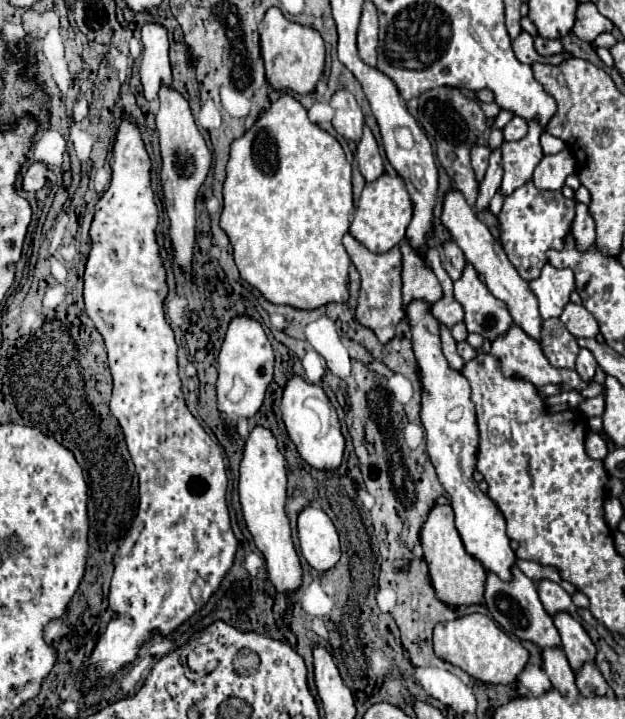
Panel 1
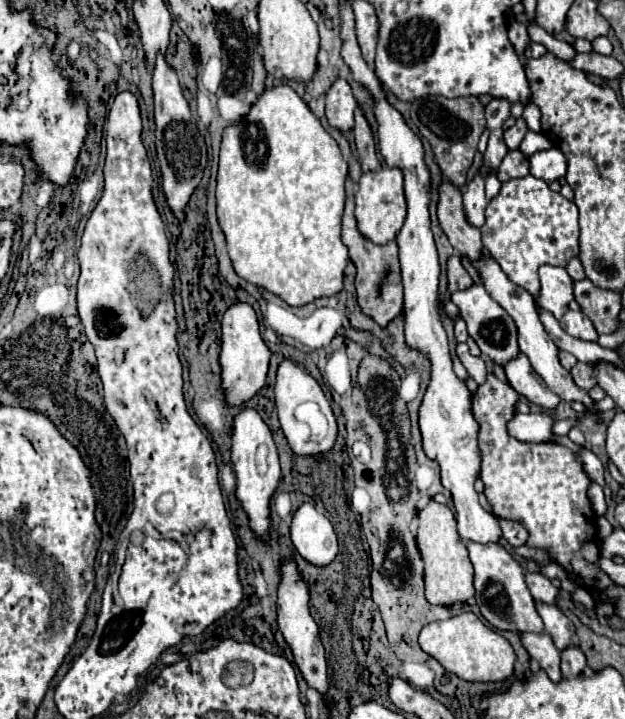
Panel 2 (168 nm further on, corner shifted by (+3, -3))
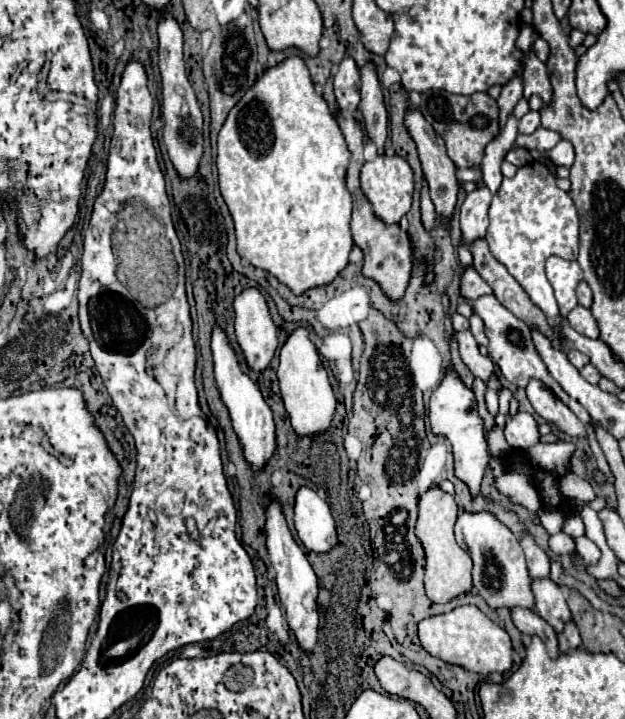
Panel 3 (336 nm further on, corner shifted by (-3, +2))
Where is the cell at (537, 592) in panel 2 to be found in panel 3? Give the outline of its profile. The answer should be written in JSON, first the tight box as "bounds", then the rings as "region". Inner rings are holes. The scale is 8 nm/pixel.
{"bounds":[520,534,550,578],"region":[[[524,534],[520,538],[520,544],[522,544],[524,554],[526,554],[530,576],[532,578],[548,578],[550,576],[550,560],[548,560],[548,554],[534,542],[534,538],[530,534]]]}

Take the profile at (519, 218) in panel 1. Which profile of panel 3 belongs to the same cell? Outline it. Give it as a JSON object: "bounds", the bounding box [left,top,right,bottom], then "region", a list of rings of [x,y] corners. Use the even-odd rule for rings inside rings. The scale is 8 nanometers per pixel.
{"bounds":[486,162,578,336],"region":[[[538,162],[518,168],[514,178],[504,178],[502,186],[492,198],[490,226],[486,234],[492,256],[502,262],[518,284],[528,292],[532,302],[542,308],[552,324],[556,336],[562,316],[552,292],[552,286],[544,274],[544,262],[552,255],[565,260],[578,258],[578,214],[572,198],[556,186],[556,178],[550,170]]]}

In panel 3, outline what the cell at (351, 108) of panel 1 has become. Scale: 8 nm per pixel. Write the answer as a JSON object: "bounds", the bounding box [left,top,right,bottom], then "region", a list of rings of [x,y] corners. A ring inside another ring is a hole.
{"bounds":[334,56,360,112],"region":[[[346,56],[338,64],[338,72],[334,76],[334,94],[338,108],[344,112],[354,112],[360,102],[360,68],[354,58]]]}

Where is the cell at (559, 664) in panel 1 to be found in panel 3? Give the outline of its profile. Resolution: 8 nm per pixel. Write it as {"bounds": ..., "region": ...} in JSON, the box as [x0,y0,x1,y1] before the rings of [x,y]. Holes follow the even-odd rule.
{"bounds":[510,608,558,658],"region":[[[512,608],[510,610],[512,614],[512,622],[514,626],[522,632],[522,634],[528,634],[528,636],[538,636],[544,644],[546,644],[546,650],[552,658],[558,656],[558,648],[556,648],[556,632],[554,628],[540,618],[538,612],[534,610],[528,610],[528,608]]]}

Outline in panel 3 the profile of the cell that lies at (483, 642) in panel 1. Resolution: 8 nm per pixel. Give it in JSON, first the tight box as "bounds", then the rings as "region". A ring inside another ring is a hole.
{"bounds":[418,606,512,676],"region":[[[458,606],[452,612],[424,618],[418,624],[418,638],[428,654],[482,676],[492,672],[504,674],[512,668],[510,636],[476,606]]]}

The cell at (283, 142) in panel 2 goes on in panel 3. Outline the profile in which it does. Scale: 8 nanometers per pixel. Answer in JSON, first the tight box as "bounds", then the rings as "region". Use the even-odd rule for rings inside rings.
{"bounds":[216,56,354,294],"region":[[[292,56],[286,58],[284,62],[266,68],[262,76],[258,76],[258,80],[254,82],[252,88],[246,90],[246,94],[236,102],[236,106],[230,110],[220,134],[218,134],[218,158],[216,158],[216,166],[218,166],[218,180],[220,180],[220,192],[222,198],[228,204],[228,210],[234,218],[234,226],[236,226],[236,238],[238,238],[238,254],[242,258],[246,258],[252,266],[262,268],[266,272],[270,272],[272,276],[276,276],[280,282],[284,282],[294,294],[302,294],[310,288],[316,286],[326,286],[330,284],[348,264],[348,254],[354,246],[352,242],[352,232],[350,232],[350,192],[346,190],[346,168],[350,162],[350,152],[348,146],[344,142],[342,130],[338,126],[338,122],[334,120],[328,104],[324,102],[322,96],[316,94],[314,84],[310,80],[310,72],[304,64],[304,60],[300,56]]]}

